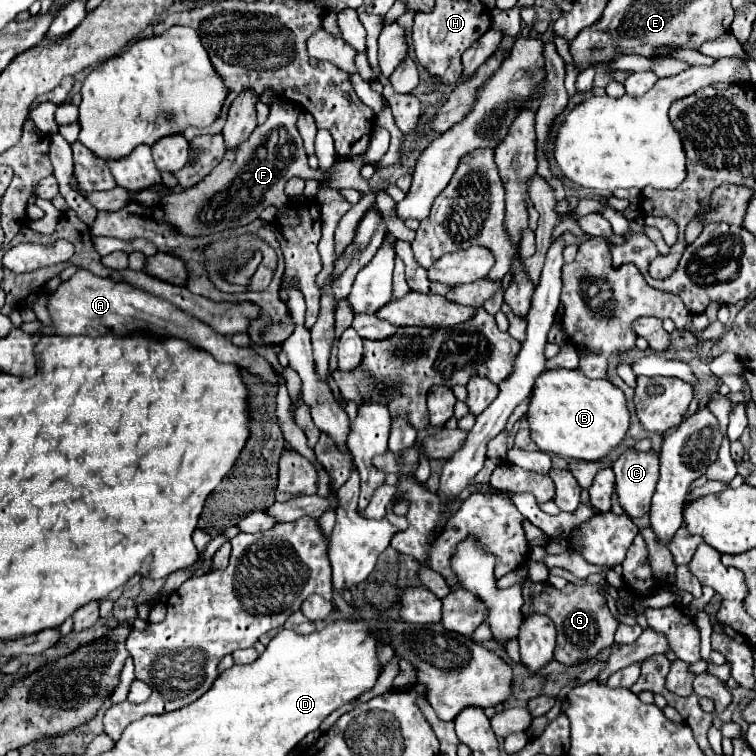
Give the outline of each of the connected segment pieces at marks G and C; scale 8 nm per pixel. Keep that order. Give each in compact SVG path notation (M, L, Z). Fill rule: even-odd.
M526 580L522 584L522 596L524 596L524 614L540 612L552 618L558 638L554 648L554 658L562 664L574 664L580 660L596 658L606 646L614 644L614 632L618 626L618 620L612 616L610 608L606 606L606 600L598 594L596 584L566 584L566 588L558 590L548 582L532 582Z
M628 446L612 466L616 474L616 492L622 508L630 518L644 516L650 510L650 500L658 484L660 452L636 450Z

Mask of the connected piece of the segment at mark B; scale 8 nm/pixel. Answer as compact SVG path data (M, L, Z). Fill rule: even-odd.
M548 368L542 370L534 382L526 422L532 442L536 442L542 452L562 458L600 460L622 442L630 424L630 414L624 392L610 380L590 380L578 370Z

